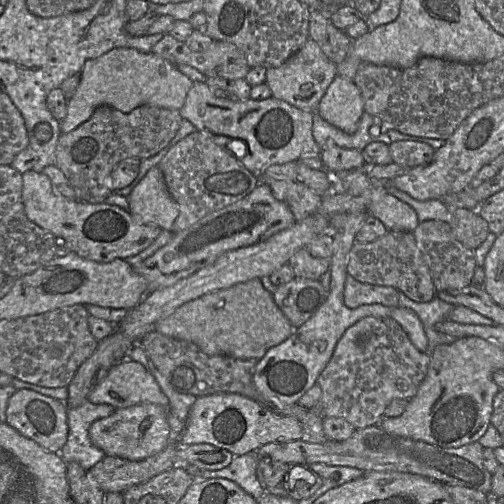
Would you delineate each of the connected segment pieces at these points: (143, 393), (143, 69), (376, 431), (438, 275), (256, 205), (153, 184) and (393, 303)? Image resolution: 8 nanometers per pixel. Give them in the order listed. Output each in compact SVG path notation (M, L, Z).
M125 359L114 366L106 376L89 393L87 400L93 404L108 404L115 409L125 409L140 404L156 404L168 411L168 424L172 431L172 442L180 443L180 437L184 432L185 421L178 419L171 411L168 398L162 393L154 377L139 362Z
M127 47L113 48L84 64L78 87L68 99L67 115L60 121L61 131L67 133L76 129L101 105L108 105L122 112L130 112L142 105L179 111L192 84L193 81L174 64L153 52L142 52Z
M379 424L355 429L344 441L329 440L323 444L295 440L286 443L268 443L257 449L260 458L295 464L324 463L347 466L363 471L409 472L424 476L445 485L463 486L491 494L492 473L482 461L484 447L478 441L455 448L444 448L421 440L414 440L386 432Z
M440 220L424 221L418 224L412 234L429 268L436 292L460 289L471 284L476 269L474 250L457 240L449 223Z
M260 183L245 198L206 215L187 229L174 234L167 245L135 265L134 270L146 279L149 293L173 285L180 279L213 263L225 252L265 240L291 227L295 222L295 217L288 205L277 200L269 186Z
M155 166L134 186L127 196L129 212L143 224L153 224L171 231L178 216L177 204L170 196L162 171Z
M347 275L343 291L344 304L354 309L362 305L382 304L384 306L399 307L398 290L391 286L377 286L357 281Z

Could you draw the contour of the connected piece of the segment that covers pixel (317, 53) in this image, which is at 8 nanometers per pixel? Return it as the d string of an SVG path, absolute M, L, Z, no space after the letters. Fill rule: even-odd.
M312 39L279 67L266 70L265 84L270 88L272 97L286 101L295 107L315 113L327 88L338 75L337 64L332 62Z

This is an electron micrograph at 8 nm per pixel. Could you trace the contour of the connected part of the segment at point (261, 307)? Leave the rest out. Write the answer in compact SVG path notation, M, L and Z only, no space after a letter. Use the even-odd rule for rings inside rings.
M252 279L216 290L178 307L155 324L154 331L195 344L207 355L224 355L257 361L272 347L285 341L294 327L279 309L261 279Z

